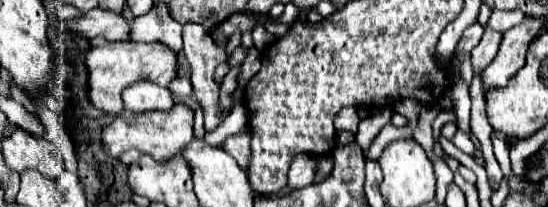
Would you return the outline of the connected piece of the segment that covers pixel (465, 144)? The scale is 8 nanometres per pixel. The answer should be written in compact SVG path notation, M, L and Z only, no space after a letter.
M459 129L457 135L453 137L453 143L455 143L461 151L465 151L467 155L473 155L473 153L475 153L475 143L471 141L471 135L467 133L467 129Z

